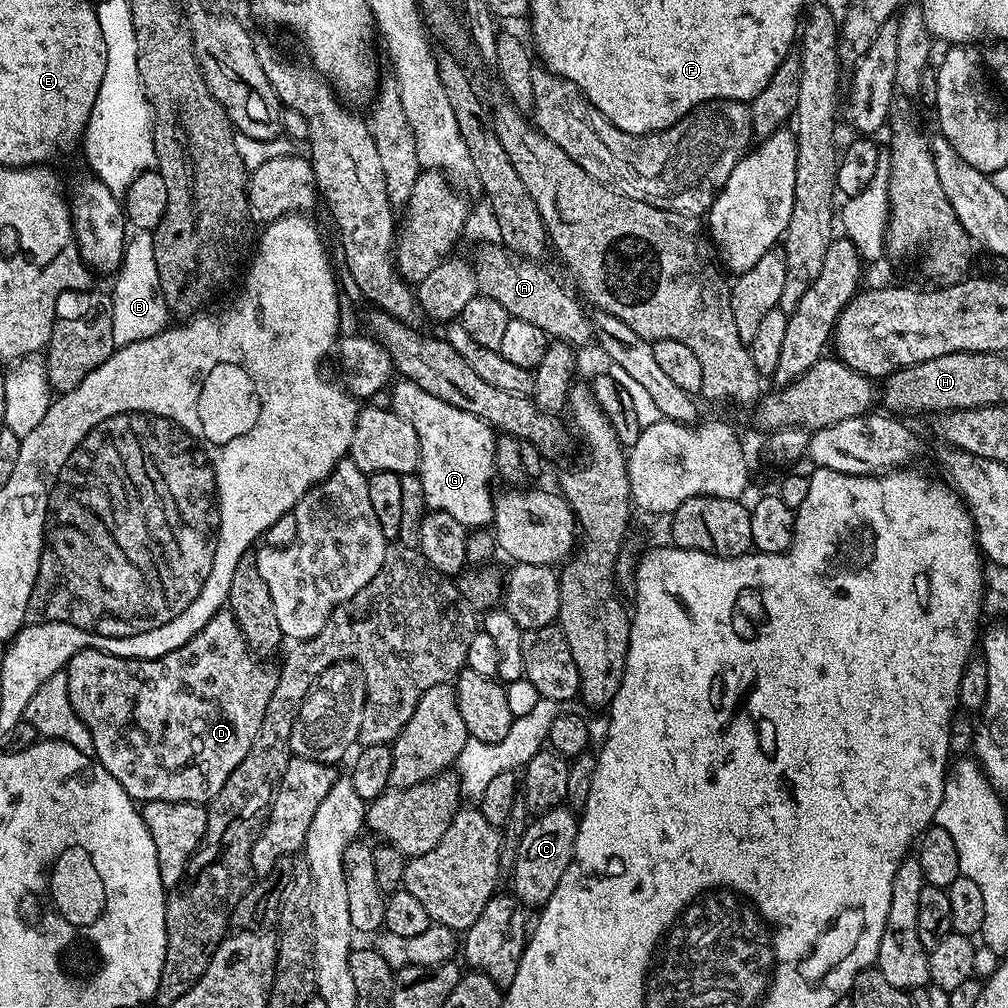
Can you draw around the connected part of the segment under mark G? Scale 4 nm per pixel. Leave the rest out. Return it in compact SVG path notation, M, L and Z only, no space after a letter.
M401 379L399 383L396 389L391 389L390 407L414 426L420 452L428 452L428 456L420 456L418 469L427 507L450 514L467 528L491 525L494 507L491 484L496 476L498 437L492 425L458 410L458 406L450 406L450 402L442 402L442 398L434 398L414 382Z

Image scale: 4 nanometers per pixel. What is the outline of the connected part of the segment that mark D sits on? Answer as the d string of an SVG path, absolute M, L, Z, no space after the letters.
M221 610L215 612L210 622L206 622L206 626L202 626L202 630L198 630L198 634L190 638L190 642L186 642L170 654L153 660L127 660L124 656L112 656L109 652L103 652L97 648L84 648L80 652L75 652L74 655L69 656L66 665L70 706L74 706L74 714L78 714L78 718L82 718L82 722L90 730L90 738L94 742L95 759L99 760L106 770L110 770L114 778L118 778L122 790L126 790L126 794L133 800L137 802L165 800L204 806L215 798L218 790L222 790L222 786L226 786L226 778L230 778L234 766L238 766L238 762L246 758L250 746L254 746L254 738L258 738L258 730L262 730L264 711L266 706L270 706L270 698L274 694L278 675L275 667L267 668L264 664L267 663L257 659L248 648L246 638L232 613L228 610Z

